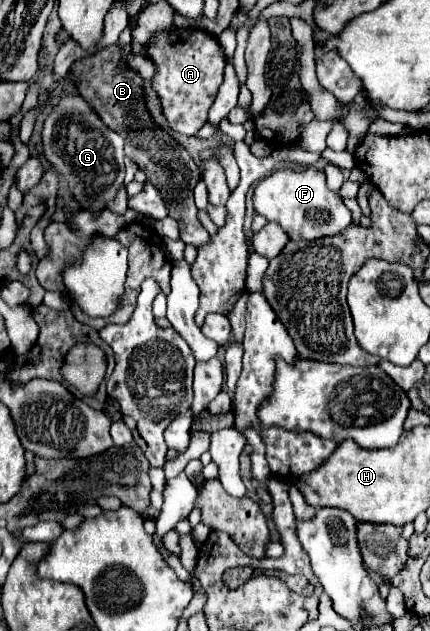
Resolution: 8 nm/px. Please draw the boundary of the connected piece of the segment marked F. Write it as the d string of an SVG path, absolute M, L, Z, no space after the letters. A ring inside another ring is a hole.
M281 168L263 178L253 192L255 212L271 222L277 222L291 240L317 240L323 236L337 236L351 224L351 210L343 204L341 196L325 186L323 170L307 168Z

